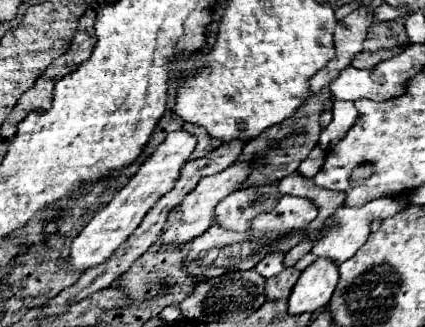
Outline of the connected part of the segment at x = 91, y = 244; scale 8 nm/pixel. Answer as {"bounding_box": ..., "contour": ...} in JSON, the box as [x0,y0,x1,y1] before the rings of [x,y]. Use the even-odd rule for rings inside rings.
{"bounding_box":[69,132,197,270],"contour":[[[189,132],[167,134],[165,142],[159,144],[159,148],[153,152],[153,156],[129,180],[129,184],[125,188],[121,188],[115,194],[115,198],[103,210],[99,210],[93,216],[93,220],[73,238],[71,256],[69,256],[71,270],[87,270],[91,266],[105,262],[111,256],[111,252],[117,250],[133,234],[133,230],[141,224],[141,220],[153,208],[153,204],[173,188],[183,164],[189,160],[189,156],[195,150],[195,142],[197,142],[195,136],[191,136]]]}

